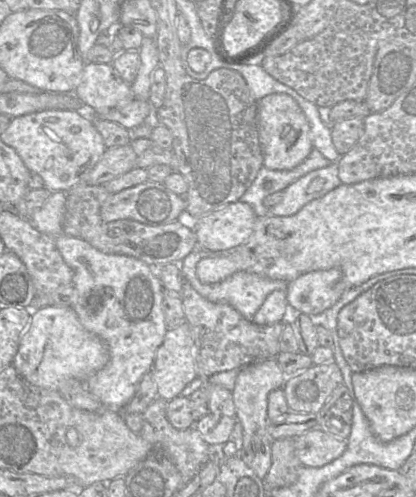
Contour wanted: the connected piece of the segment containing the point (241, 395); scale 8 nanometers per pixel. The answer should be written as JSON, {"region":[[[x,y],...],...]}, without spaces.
{"region":[[[270,358],[241,368],[232,391],[237,419],[243,427],[240,457],[262,480],[272,465],[271,446],[275,441],[268,432],[268,396],[272,390],[282,388],[287,377],[276,358]]]}

